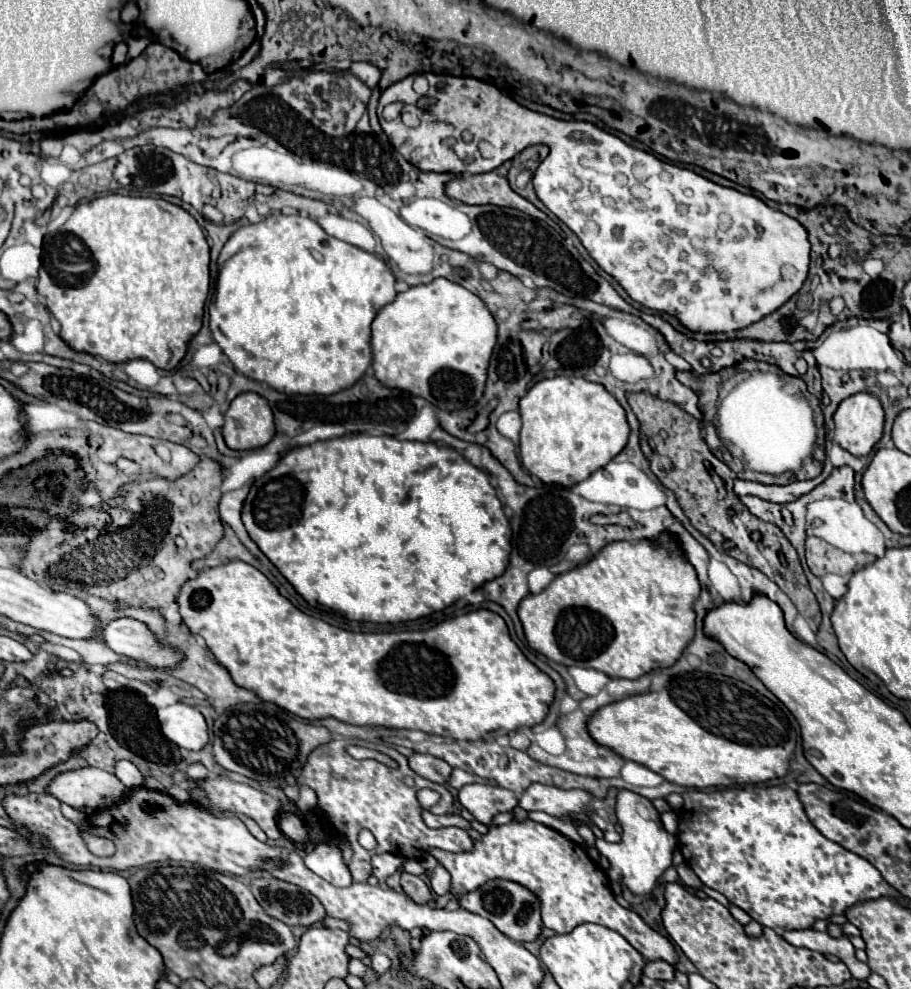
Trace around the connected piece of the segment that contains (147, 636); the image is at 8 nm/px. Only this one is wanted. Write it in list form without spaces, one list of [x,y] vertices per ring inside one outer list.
[[[131,618],[111,620],[105,626],[103,634],[107,646],[111,646],[117,654],[135,658],[149,666],[175,666],[181,660],[181,656],[173,648],[165,648],[147,630],[147,626],[137,620]]]

